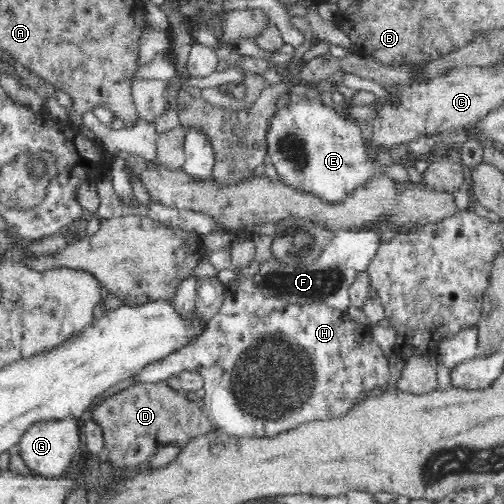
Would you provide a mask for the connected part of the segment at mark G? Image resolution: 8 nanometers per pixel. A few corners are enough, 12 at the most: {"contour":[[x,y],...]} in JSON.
{"contour":[[77,419],[33,422],[15,452],[44,478],[60,477],[80,452]]}

